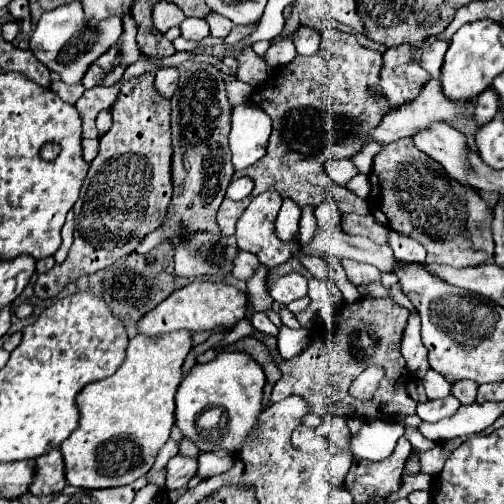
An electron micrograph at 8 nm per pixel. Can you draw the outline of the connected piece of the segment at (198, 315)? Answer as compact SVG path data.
M191 282L185 288L173 292L173 296L169 296L153 312L149 312L137 324L137 330L147 336L175 330L189 330L189 332L203 332L215 328L231 330L239 320L245 318L245 312L247 312L247 296L239 292L235 286L217 282Z

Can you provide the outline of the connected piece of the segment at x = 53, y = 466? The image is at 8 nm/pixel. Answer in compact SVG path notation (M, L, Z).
M51 450L35 460L33 484L29 484L29 492L35 496L59 494L65 488L65 472L63 458L59 450Z

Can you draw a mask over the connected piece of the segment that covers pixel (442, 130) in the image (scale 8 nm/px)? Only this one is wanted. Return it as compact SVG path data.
M437 122L421 132L415 132L413 144L421 152L425 152L433 160L437 160L445 168L445 172L449 172L453 178L465 182L465 178L469 174L469 164L467 164L469 148L467 148L467 140L461 132L457 132L455 128L451 128L443 122Z

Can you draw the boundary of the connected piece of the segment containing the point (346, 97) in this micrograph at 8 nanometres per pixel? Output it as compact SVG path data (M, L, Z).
M323 30L317 54L295 56L287 66L273 70L277 72L273 80L253 88L251 102L273 118L273 134L267 142L267 154L257 164L235 171L232 176L232 179L248 176L255 180L255 188L241 202L223 200L217 214L217 224L223 236L233 236L235 224L249 202L265 190L277 190L281 198L289 198L293 202L299 200L299 208L317 208L321 202L331 198L341 214L369 214L365 200L355 198L347 188L335 186L323 166L331 158L351 158L357 154L363 146L365 132L373 130L389 112L389 104L381 96L375 98L367 92L379 82L379 66L381 54L359 46L353 34Z

